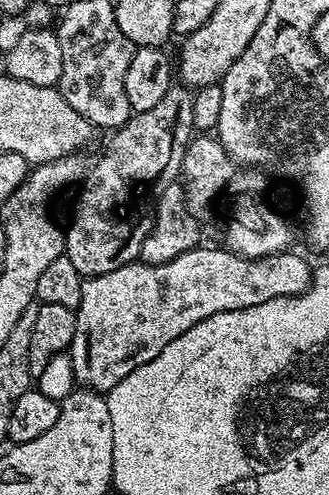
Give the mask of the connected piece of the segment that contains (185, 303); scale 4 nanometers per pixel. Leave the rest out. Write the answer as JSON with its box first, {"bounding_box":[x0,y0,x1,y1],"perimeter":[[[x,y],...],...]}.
{"bounding_box":[68,246,312,394],"perimeter":[[[222,246],[206,247],[188,250],[180,254],[180,258],[172,258],[172,262],[159,265],[135,262],[103,276],[83,279],[80,306],[76,309],[76,334],[68,349],[72,370],[76,370],[78,384],[83,389],[109,394],[121,380],[132,374],[132,370],[136,370],[136,366],[152,362],[152,358],[156,358],[156,354],[160,354],[160,350],[164,350],[172,338],[180,338],[180,334],[184,334],[184,330],[192,330],[196,322],[204,322],[204,318],[212,318],[212,314],[217,312],[244,310],[248,306],[260,306],[260,302],[272,302],[272,298],[281,296],[298,296],[310,286],[312,267],[294,250],[248,260]]]}

